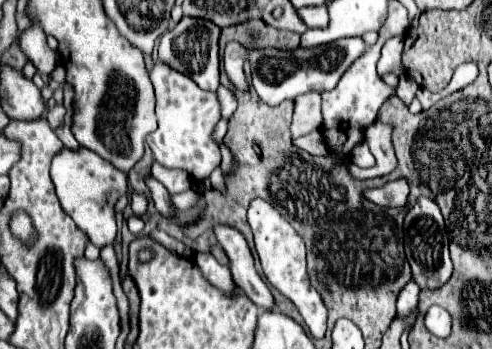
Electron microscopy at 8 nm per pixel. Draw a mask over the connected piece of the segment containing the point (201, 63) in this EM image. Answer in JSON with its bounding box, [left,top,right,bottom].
[158,18,220,92]

